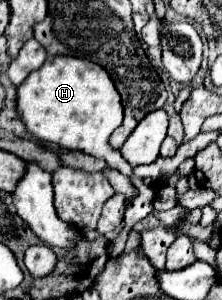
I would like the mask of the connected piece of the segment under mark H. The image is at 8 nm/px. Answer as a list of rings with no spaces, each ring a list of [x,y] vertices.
[[[54,56],[30,72],[26,80],[16,88],[16,114],[24,124],[30,138],[40,142],[52,142],[66,150],[80,150],[94,158],[106,160],[110,168],[122,172],[138,188],[138,196],[130,203],[124,214],[124,227],[109,245],[109,255],[115,257],[125,248],[133,226],[153,211],[156,193],[136,178],[132,166],[122,158],[118,150],[110,146],[110,134],[122,124],[122,98],[114,88],[110,76],[94,62],[74,56]]]

